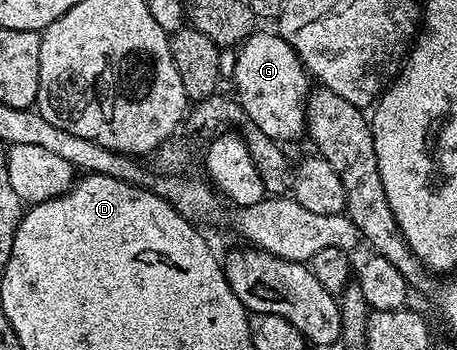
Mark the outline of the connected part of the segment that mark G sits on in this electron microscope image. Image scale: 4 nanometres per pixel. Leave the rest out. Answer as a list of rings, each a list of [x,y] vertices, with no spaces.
[[[254,30],[240,44],[236,52],[237,60],[233,63],[233,87],[237,90],[235,98],[247,119],[263,129],[268,137],[278,141],[297,139],[307,131],[305,101],[311,90],[311,76],[295,49],[291,49],[279,33],[270,31]]]

